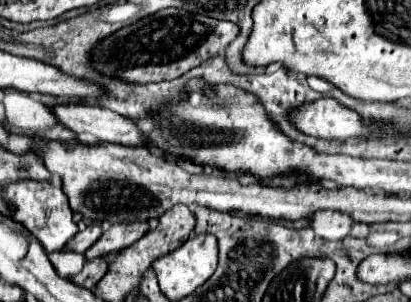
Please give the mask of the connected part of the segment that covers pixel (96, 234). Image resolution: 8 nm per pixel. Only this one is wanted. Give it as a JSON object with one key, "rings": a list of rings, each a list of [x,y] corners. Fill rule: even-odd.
{"rings":[[[91,225],[91,227],[87,227],[85,231],[79,231],[79,233],[69,241],[67,249],[69,249],[69,251],[85,253],[85,251],[87,251],[87,249],[101,237],[101,233],[103,233],[101,225]]]}

